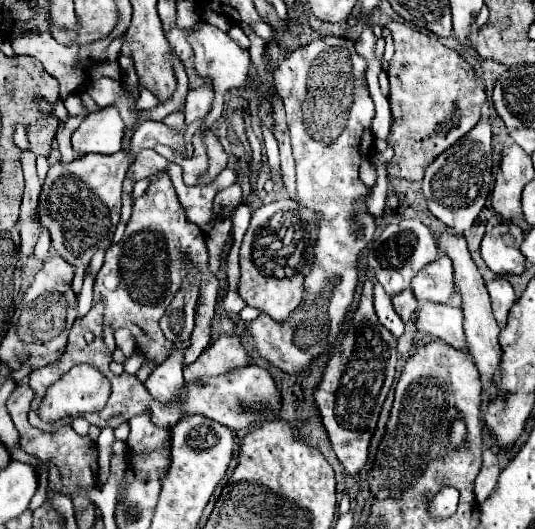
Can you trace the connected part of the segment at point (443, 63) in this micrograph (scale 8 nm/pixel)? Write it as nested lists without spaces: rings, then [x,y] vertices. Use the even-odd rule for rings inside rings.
[[[388,21],[384,27],[390,31],[396,49],[386,71],[392,111],[388,145],[394,147],[388,175],[422,181],[426,167],[478,123],[486,93],[476,87],[474,69],[454,49],[420,31],[412,31],[404,23]]]

